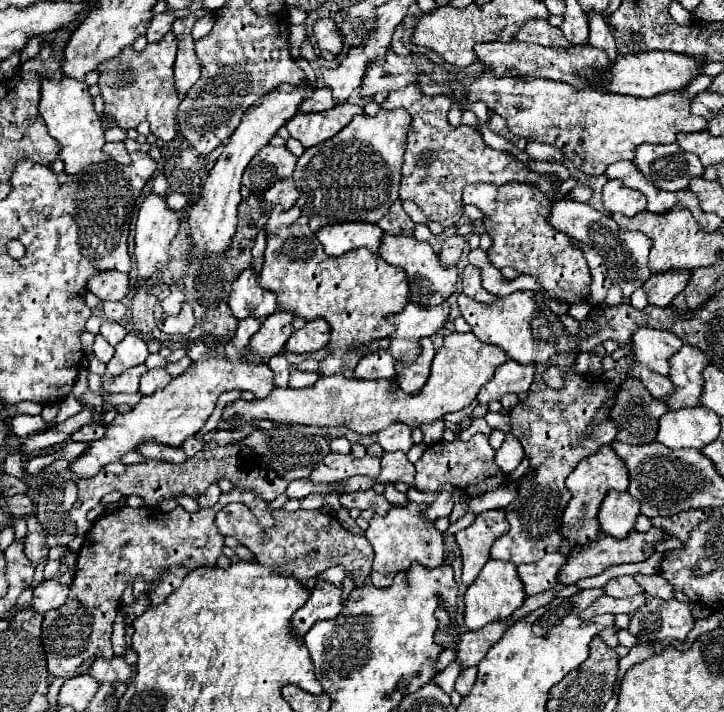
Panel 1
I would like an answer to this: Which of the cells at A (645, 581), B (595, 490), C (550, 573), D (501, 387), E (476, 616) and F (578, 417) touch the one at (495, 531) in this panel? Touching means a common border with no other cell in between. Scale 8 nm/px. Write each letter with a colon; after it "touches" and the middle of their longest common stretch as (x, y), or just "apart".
A: apart
B: apart
C: apart
D: apart
E: touches (479, 572)
F: touches (502, 535)

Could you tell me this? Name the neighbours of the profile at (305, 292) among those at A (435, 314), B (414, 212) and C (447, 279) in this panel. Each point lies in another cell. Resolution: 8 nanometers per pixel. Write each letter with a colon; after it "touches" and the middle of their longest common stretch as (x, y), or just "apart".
A: touches (392, 322)
B: apart
C: touches (398, 267)

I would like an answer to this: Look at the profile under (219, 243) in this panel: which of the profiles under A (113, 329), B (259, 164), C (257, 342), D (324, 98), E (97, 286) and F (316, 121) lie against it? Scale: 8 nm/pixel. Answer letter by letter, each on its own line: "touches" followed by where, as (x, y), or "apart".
A: apart
B: touches (250, 161)
C: apart
D: touches (304, 100)
E: apart
F: touches (290, 118)

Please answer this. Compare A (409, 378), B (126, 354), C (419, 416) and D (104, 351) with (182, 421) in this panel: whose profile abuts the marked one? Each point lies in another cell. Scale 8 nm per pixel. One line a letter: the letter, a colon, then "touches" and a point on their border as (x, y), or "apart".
A: apart
B: apart
C: touches (266, 396)
D: apart

